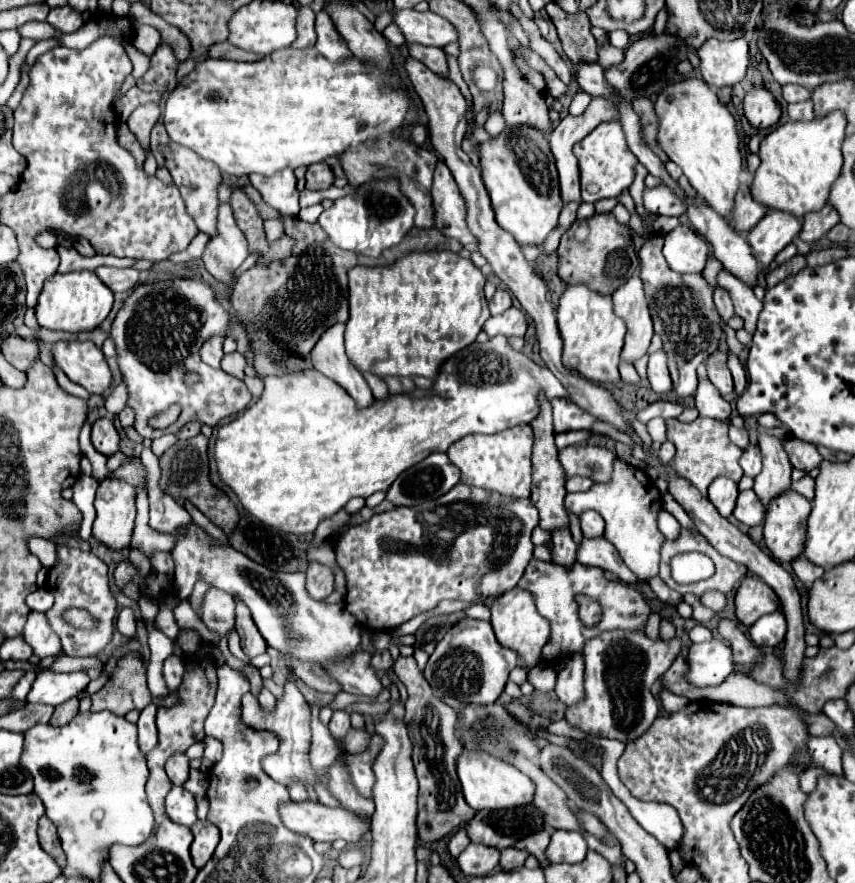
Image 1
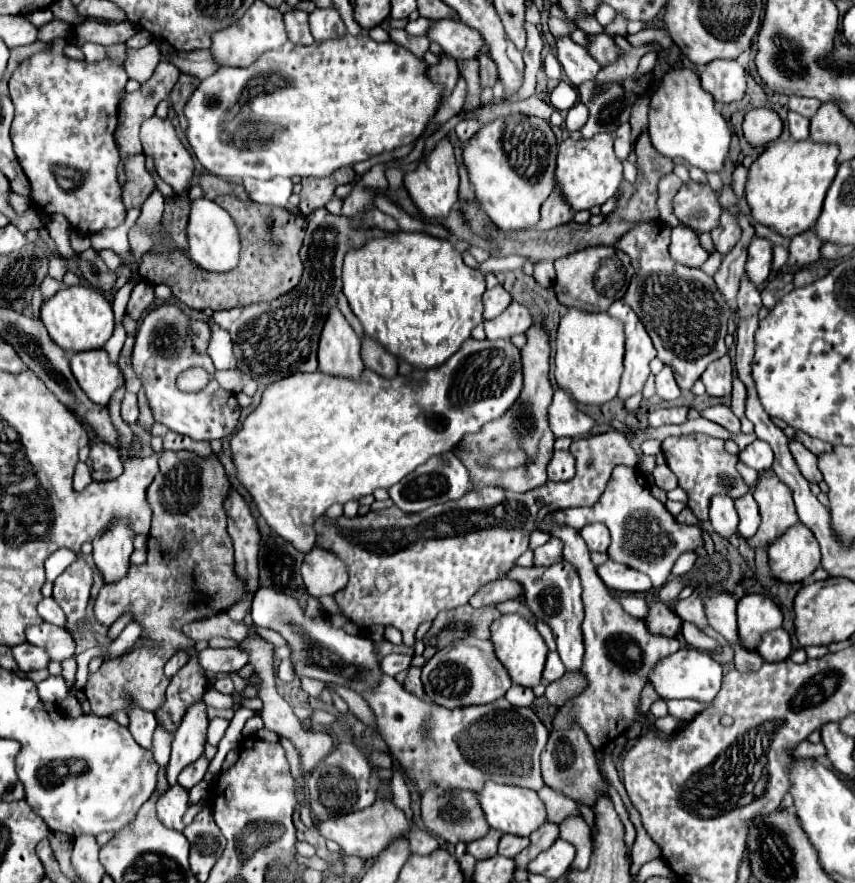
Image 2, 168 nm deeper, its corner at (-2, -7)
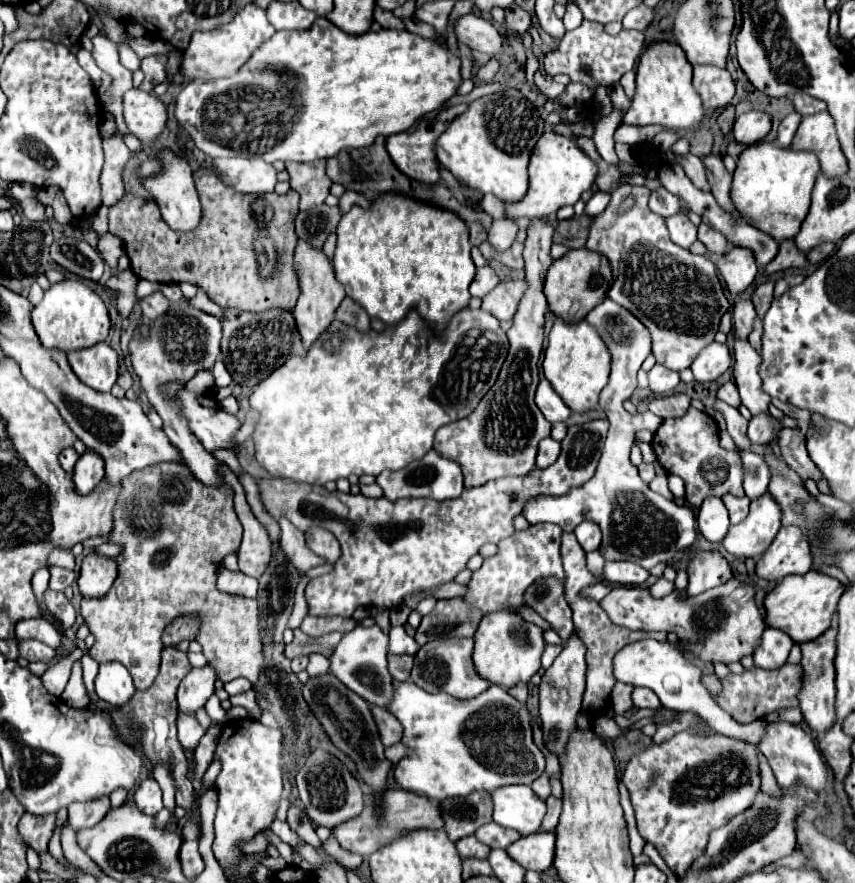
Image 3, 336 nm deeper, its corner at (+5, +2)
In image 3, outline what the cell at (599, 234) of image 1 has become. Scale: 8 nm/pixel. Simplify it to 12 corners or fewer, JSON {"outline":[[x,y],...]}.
{"outline":[[570,250],[548,268],[550,312],[576,324],[606,298],[602,256]]}

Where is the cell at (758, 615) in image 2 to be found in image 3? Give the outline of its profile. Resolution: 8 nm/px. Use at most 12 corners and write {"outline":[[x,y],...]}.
{"outline":[[618,586],[600,606],[618,626],[678,634],[710,664],[752,656],[766,628],[754,588],[654,598]]}

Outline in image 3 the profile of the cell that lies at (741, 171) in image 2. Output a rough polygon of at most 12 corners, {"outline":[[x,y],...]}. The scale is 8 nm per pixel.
{"outline":[[702,156],[706,178],[716,202],[740,218],[730,200],[732,174],[726,172],[722,156]]}

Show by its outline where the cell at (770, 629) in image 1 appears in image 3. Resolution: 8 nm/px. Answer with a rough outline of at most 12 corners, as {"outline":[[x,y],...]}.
{"outline":[[766,628],[754,652],[764,670],[784,666],[794,642],[786,632]]}

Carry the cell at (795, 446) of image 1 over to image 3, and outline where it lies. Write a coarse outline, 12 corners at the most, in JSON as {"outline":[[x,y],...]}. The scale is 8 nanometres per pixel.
{"outline":[[800,428],[778,434],[782,460],[802,480],[820,480],[822,474],[806,452]]}

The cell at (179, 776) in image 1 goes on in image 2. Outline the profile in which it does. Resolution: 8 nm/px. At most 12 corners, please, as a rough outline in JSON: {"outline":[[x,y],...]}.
{"outline":[[205,703],[187,709],[173,733],[169,785],[205,749],[209,719]]}

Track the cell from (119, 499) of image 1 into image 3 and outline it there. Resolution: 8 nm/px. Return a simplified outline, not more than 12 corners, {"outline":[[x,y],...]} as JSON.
{"outline":[[92,552],[82,562],[82,598],[102,598],[116,580],[114,560]]}

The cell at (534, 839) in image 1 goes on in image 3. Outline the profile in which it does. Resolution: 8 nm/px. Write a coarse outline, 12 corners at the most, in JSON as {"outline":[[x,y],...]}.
{"outline":[[496,822],[480,826],[476,836],[490,848],[506,848],[520,838]]}

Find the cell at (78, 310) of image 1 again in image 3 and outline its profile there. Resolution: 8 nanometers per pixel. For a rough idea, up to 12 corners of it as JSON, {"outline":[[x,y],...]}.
{"outline":[[62,280],[32,308],[46,350],[90,348],[106,340],[102,298]]}

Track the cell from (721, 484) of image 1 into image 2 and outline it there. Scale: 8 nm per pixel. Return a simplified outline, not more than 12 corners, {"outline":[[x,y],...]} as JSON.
{"outline":[[727,495],[711,499],[709,519],[721,537],[737,533],[737,509]]}

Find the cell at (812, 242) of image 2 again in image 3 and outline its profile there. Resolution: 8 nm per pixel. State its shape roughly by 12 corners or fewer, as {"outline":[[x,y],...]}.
{"outline":[[794,240],[780,242],[776,258],[766,274],[806,268],[806,254],[794,246]]}

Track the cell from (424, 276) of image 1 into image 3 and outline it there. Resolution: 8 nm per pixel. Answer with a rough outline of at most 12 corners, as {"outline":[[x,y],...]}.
{"outline":[[384,192],[332,260],[368,316],[440,332],[468,306],[468,224]]}

